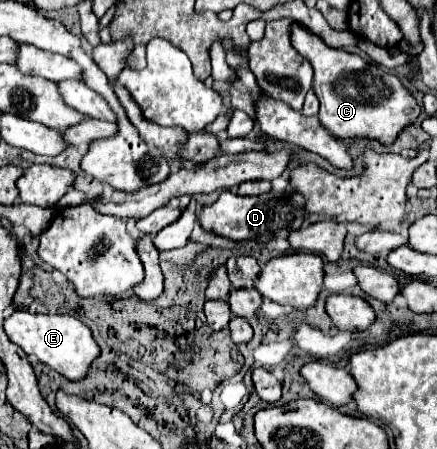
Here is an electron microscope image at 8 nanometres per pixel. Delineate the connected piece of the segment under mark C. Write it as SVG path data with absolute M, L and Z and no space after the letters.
M293 23L291 31L295 35L295 51L313 67L313 91L321 101L319 119L329 133L335 137L369 137L393 143L397 133L417 119L421 107L393 73L381 71L381 67L363 61L355 53L325 45L321 37L309 33L299 23Z

